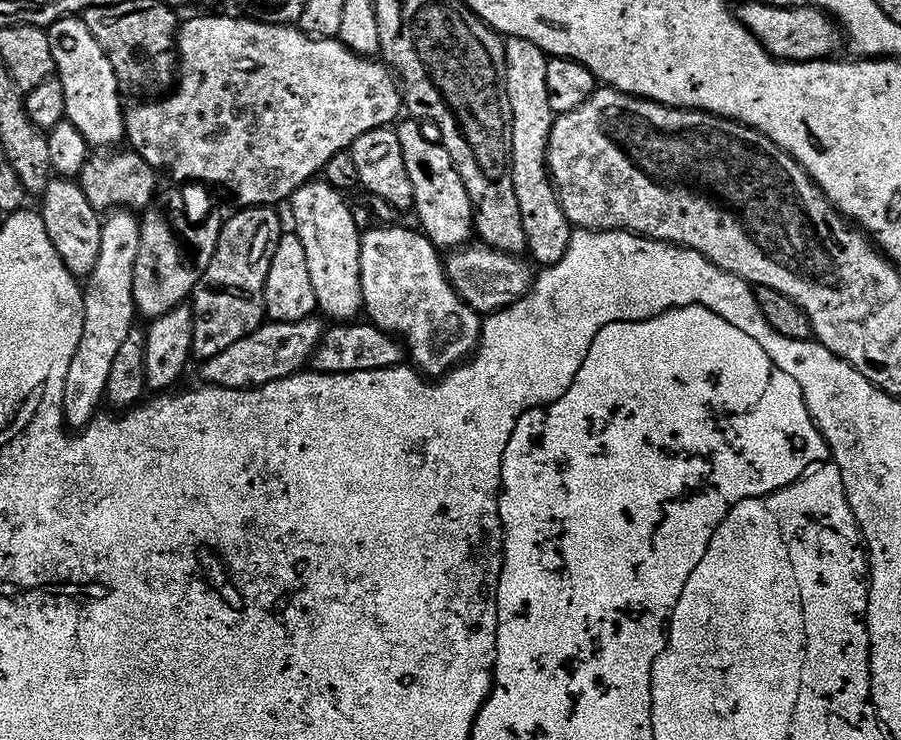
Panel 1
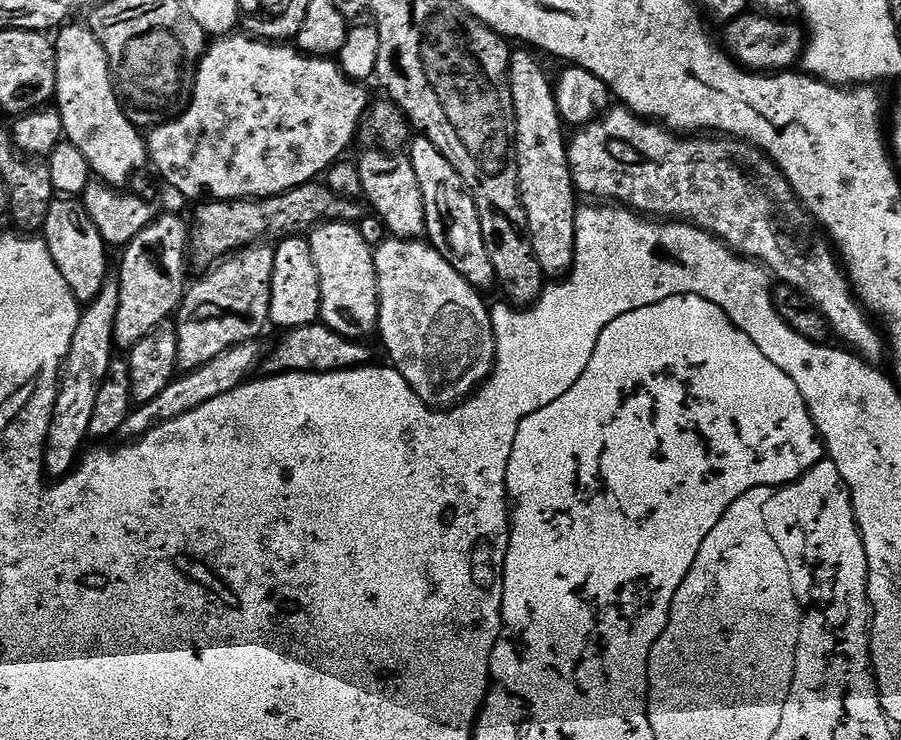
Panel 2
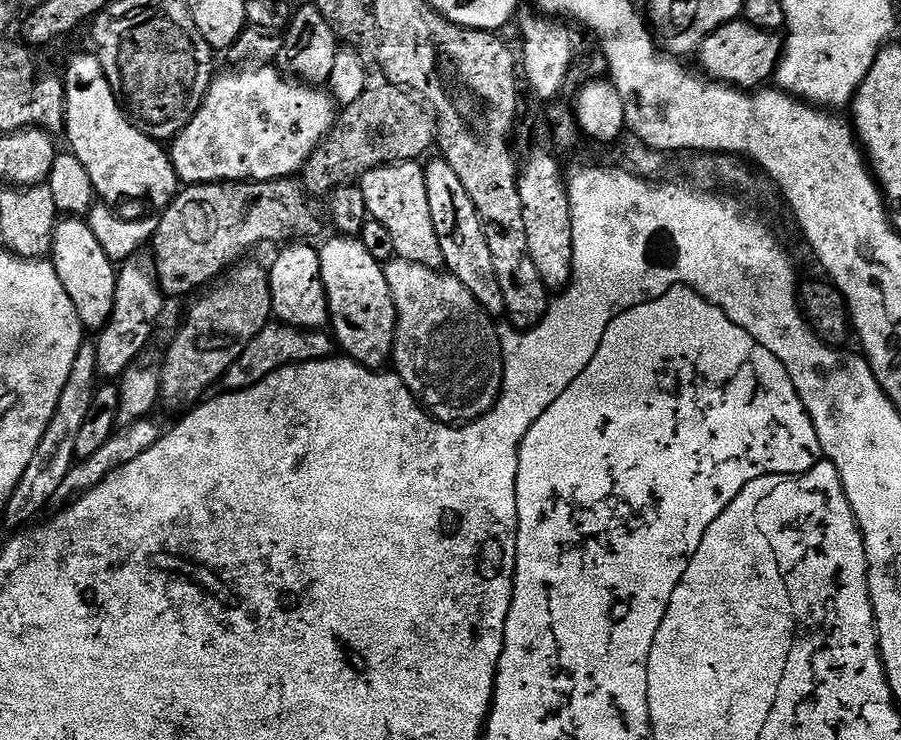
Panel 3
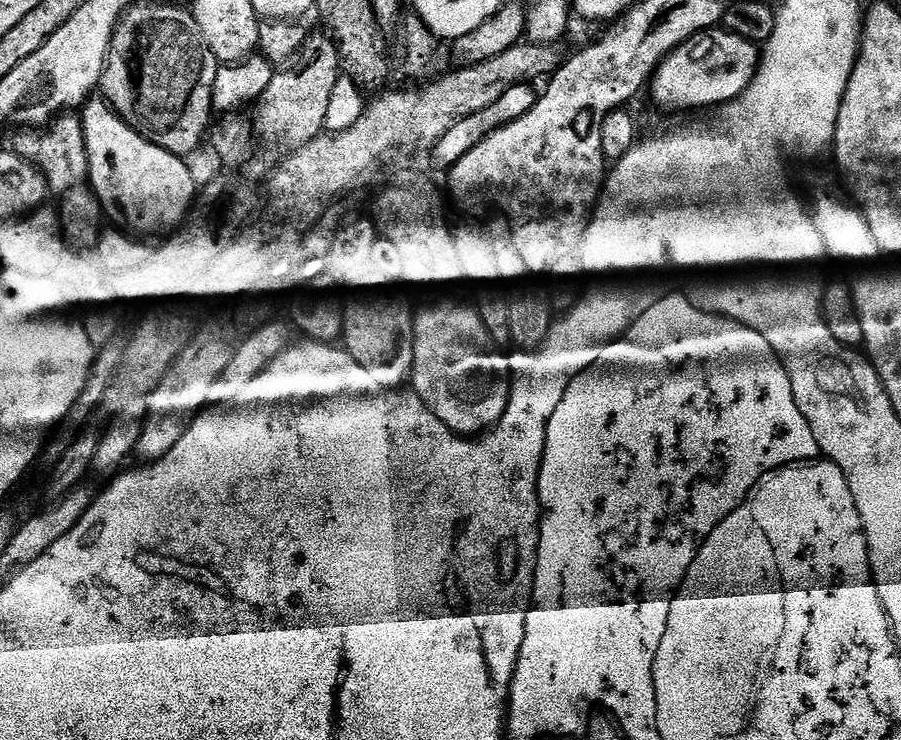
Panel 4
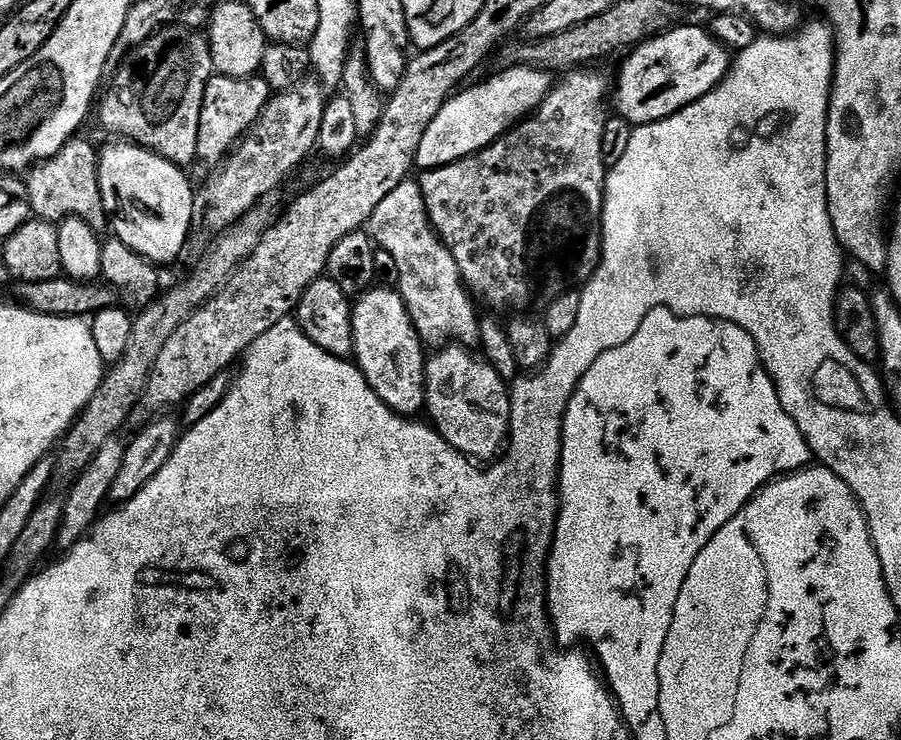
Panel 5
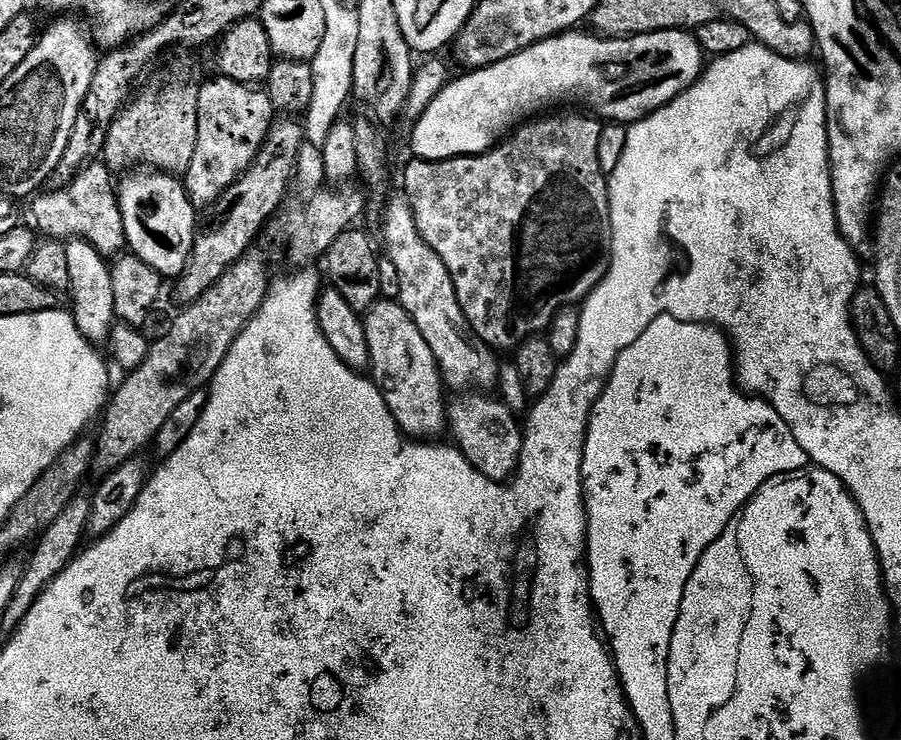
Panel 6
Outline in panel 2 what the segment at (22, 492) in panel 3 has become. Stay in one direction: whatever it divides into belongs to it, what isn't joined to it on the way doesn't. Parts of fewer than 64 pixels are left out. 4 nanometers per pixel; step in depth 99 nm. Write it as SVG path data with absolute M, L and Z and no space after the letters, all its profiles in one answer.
M109 282L102 286L98 298L90 301L81 311L78 330L74 330L74 342L70 342L68 357L64 360L50 430L44 442L44 471L49 477L63 478L73 471L85 451L84 443L89 443L88 431L90 418L94 418L94 402L114 358L114 330L119 301L119 283Z

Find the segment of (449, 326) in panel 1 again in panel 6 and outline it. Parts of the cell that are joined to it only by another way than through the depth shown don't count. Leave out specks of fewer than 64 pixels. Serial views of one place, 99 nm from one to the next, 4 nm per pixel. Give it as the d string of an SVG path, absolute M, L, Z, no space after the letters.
M464 394L460 400L448 404L448 428L455 447L474 465L476 471L491 480L507 482L520 467L520 455L524 445L521 421L500 398L491 400L488 394Z

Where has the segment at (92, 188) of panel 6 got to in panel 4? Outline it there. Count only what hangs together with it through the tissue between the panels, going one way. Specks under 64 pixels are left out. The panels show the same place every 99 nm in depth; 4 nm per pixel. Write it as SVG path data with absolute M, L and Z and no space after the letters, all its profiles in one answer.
M68 110L55 117L47 126L16 130L12 136L11 151L28 160L46 178L48 191L63 194L81 187L88 180L88 151L84 138L83 119L75 111Z

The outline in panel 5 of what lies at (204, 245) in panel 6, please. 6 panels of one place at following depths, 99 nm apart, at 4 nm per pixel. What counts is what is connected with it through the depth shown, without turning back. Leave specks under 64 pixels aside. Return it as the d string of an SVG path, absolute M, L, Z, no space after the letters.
M316 78L302 79L293 88L285 88L273 95L255 126L245 132L244 139L228 153L228 159L223 161L219 169L221 172L212 176L212 188L206 188L201 183L195 189L192 197L195 243L197 240L202 246L207 245L234 222L242 219L251 208L267 201L271 197L268 195L278 191L283 186L284 179L312 151L317 151L322 114L328 101L325 87Z

